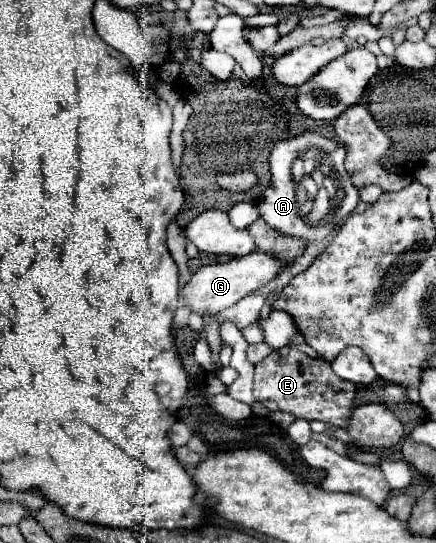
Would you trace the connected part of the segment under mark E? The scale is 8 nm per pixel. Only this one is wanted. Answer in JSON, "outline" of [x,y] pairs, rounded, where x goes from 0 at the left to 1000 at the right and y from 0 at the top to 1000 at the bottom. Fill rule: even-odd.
{"outline":[[[674,635],[624,646],[624,654],[587,669],[583,731],[619,757],[661,757],[702,775],[739,775],[794,790],[812,753],[812,724],[817,713],[766,691],[752,665],[734,657],[716,661]]]}

